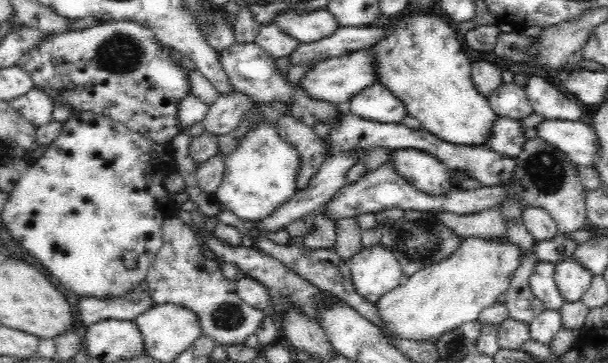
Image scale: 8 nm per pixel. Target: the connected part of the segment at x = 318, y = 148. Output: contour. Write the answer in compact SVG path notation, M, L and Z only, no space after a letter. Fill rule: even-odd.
M288 114L283 115L276 122L275 127L277 127L277 135L281 136L281 139L288 144L292 144L300 154L296 187L301 190L309 184L314 172L319 170L319 166L325 160L328 151L324 146L324 141L321 137L315 135L311 126L303 124L300 120Z

